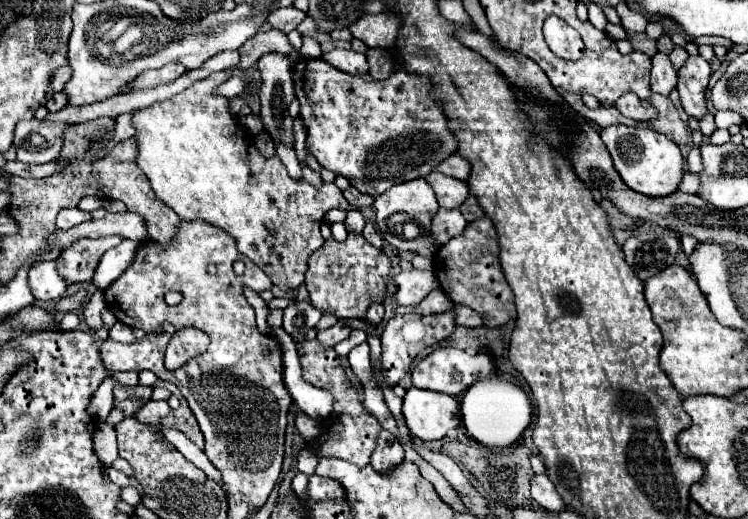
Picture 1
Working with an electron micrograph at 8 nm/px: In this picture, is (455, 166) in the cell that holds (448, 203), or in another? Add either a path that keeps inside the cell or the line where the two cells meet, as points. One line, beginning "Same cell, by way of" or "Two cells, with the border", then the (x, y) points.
Two cells, with the border (436, 170), (438, 172), (444, 173), (445, 175), (454, 177), (455, 179), (459, 179), (459, 181), (467, 182)

